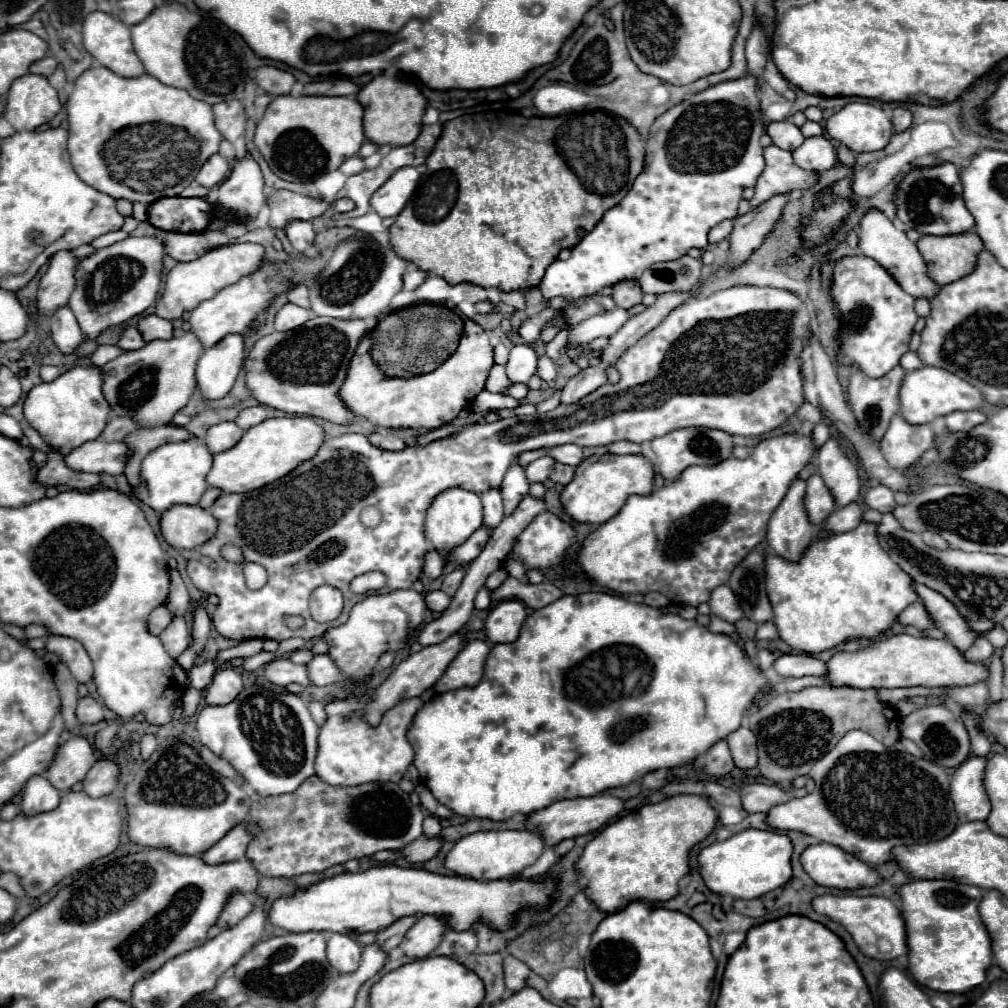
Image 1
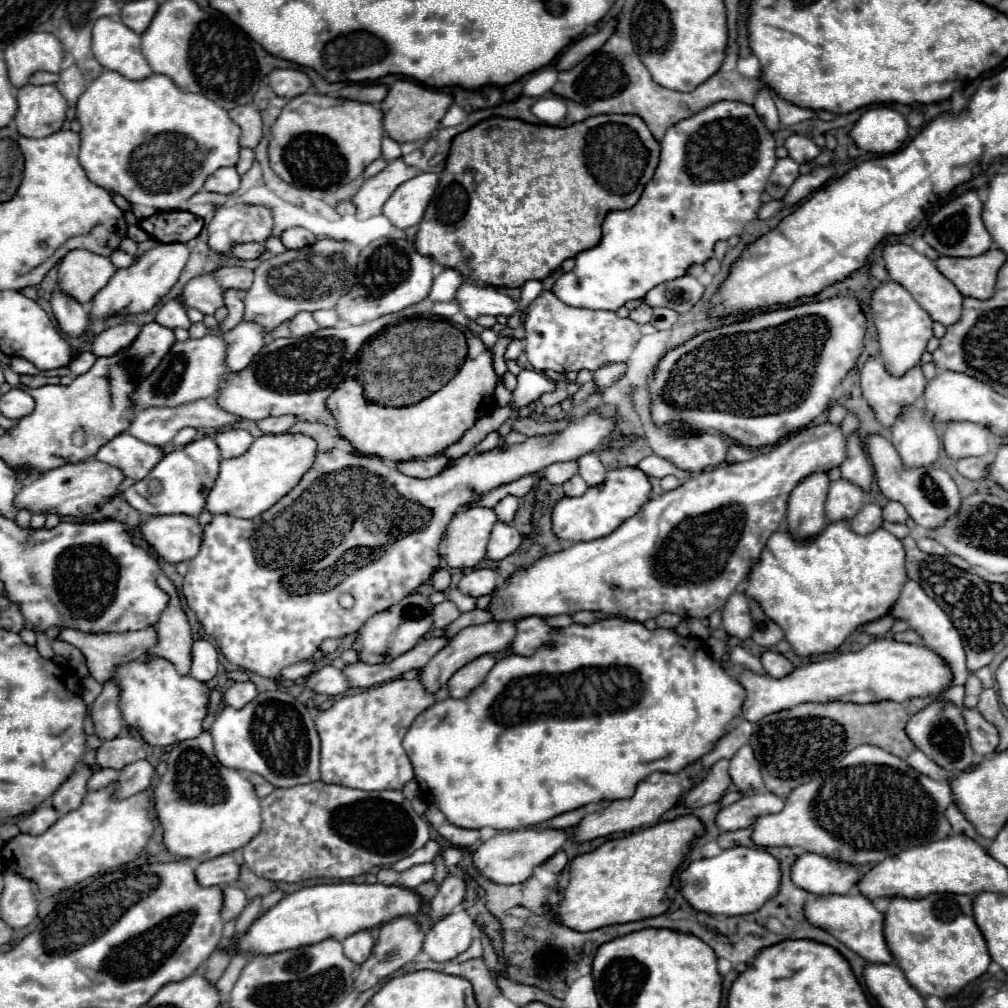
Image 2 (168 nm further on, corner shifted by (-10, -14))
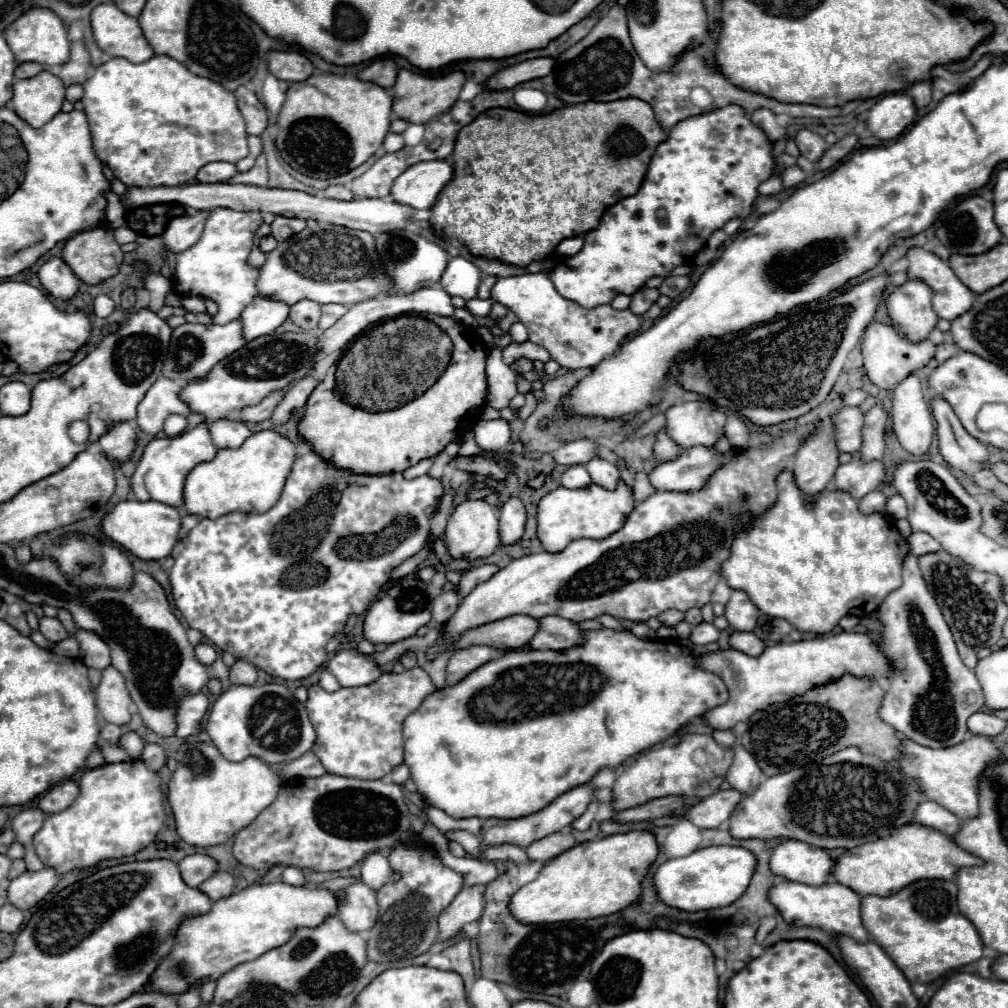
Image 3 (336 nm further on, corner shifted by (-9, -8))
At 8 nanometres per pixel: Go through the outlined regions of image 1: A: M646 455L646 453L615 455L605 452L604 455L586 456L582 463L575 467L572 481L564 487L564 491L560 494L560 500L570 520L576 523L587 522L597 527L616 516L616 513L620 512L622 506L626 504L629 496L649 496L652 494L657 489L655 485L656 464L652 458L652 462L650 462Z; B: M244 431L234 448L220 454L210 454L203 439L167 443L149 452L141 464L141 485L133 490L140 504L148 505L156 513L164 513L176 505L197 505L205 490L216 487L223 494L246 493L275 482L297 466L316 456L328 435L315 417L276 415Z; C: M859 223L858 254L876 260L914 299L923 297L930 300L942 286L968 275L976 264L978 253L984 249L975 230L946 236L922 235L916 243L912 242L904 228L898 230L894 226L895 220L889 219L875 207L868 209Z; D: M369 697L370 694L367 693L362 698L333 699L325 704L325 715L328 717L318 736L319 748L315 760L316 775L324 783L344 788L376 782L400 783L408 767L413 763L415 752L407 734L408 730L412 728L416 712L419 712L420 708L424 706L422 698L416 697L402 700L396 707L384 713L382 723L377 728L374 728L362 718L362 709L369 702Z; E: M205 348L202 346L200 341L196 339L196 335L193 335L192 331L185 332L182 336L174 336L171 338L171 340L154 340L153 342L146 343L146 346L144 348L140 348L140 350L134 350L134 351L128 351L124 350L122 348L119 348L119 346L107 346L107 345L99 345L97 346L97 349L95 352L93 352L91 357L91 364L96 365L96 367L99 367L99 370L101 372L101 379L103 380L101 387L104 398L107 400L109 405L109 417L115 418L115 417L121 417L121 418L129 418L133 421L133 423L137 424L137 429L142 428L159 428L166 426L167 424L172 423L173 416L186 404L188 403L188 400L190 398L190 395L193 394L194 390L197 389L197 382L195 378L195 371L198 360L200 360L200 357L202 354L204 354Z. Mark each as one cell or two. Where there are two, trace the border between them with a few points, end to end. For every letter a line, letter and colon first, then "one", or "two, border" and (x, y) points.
A: one
B: two, border (213, 455), (212, 465), (205, 475), (205, 482), (208, 487)
C: two, border (915, 243), (926, 265), (927, 274), (935, 283), (941, 286)
D: one
E: two, border (129, 351), (123, 352), (99, 367)

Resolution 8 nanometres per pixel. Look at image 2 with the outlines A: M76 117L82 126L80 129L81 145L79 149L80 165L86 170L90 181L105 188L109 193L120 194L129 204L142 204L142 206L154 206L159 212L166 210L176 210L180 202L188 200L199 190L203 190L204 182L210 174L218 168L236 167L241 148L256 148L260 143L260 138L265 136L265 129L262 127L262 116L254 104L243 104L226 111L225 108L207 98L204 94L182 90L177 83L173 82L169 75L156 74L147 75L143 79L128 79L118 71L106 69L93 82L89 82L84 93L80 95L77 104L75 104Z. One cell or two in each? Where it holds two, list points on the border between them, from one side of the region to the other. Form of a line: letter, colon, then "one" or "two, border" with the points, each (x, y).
A: two, border (229, 111), (229, 117), (239, 127), (238, 142), (241, 147)

